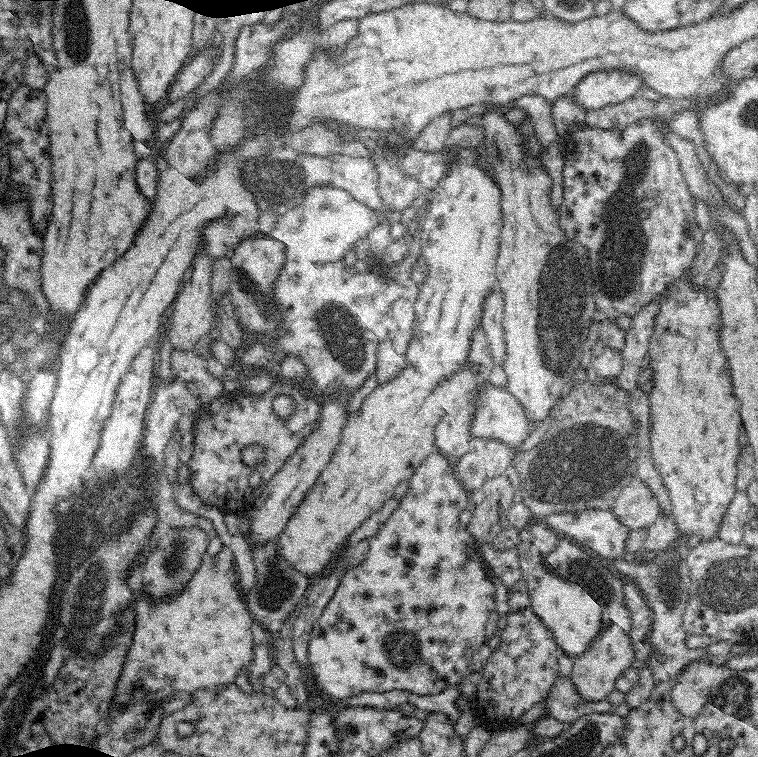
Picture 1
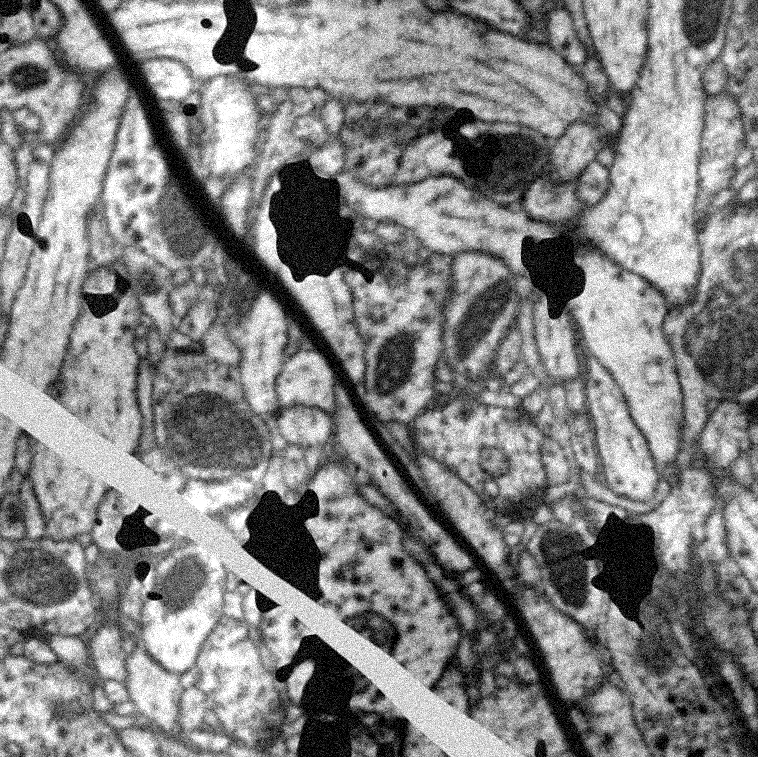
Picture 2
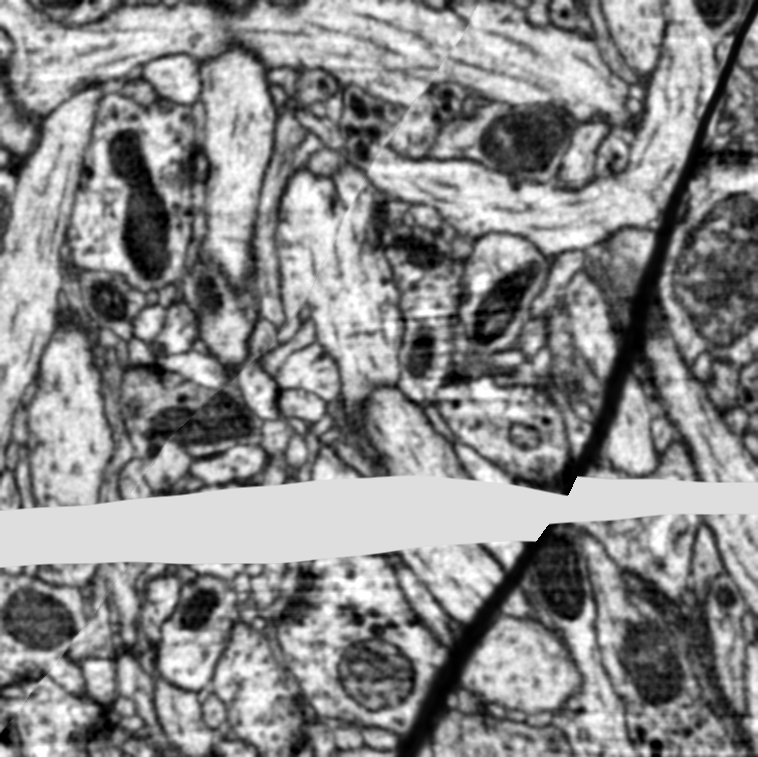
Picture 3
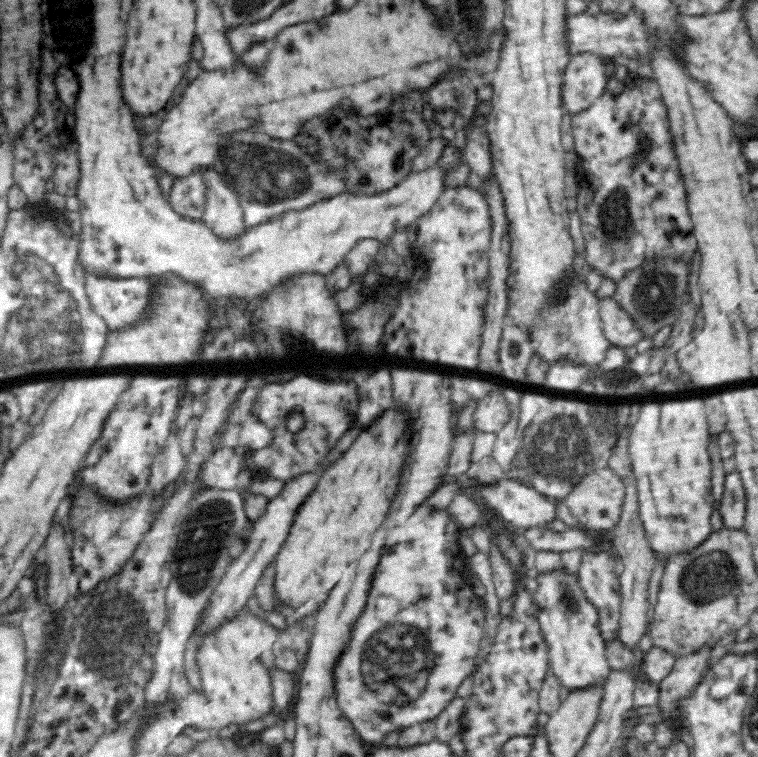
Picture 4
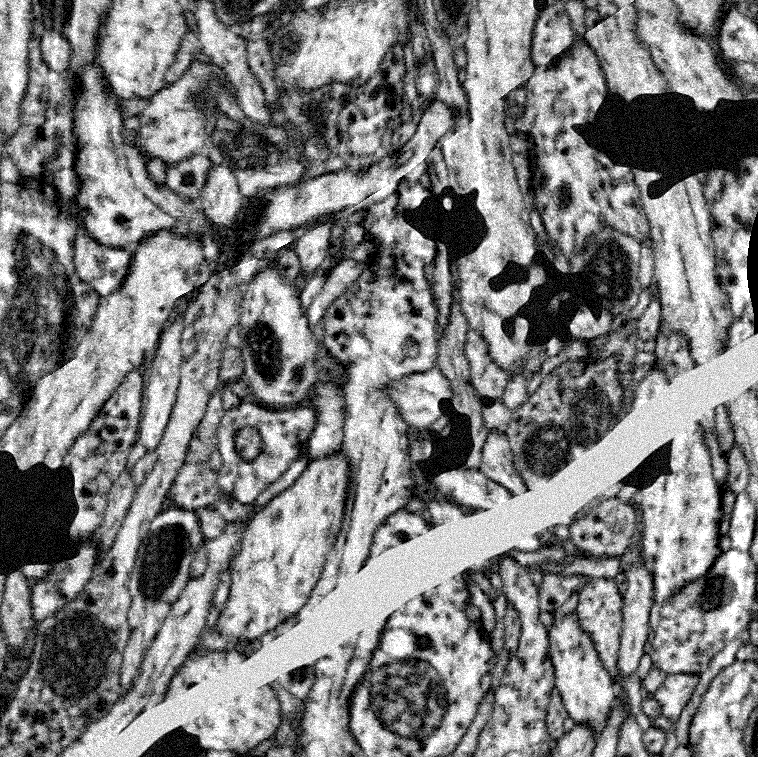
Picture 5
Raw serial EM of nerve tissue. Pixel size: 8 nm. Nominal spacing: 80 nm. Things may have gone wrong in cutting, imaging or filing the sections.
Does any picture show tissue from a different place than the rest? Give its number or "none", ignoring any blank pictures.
none

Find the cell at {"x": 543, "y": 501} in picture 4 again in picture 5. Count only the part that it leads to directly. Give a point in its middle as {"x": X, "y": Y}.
{"x": 471, "y": 489}

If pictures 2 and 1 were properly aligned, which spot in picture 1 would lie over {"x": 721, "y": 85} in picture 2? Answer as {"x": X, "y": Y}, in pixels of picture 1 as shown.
{"x": 29, "y": 82}

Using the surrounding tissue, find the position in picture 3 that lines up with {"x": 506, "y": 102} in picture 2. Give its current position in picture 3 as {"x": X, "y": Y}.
{"x": 524, "y": 82}

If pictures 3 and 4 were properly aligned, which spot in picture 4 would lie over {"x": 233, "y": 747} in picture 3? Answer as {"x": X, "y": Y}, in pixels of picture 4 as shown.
{"x": 532, "y": 741}

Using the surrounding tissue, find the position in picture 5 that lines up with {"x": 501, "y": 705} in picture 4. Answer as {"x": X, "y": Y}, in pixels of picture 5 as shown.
{"x": 513, "y": 739}

